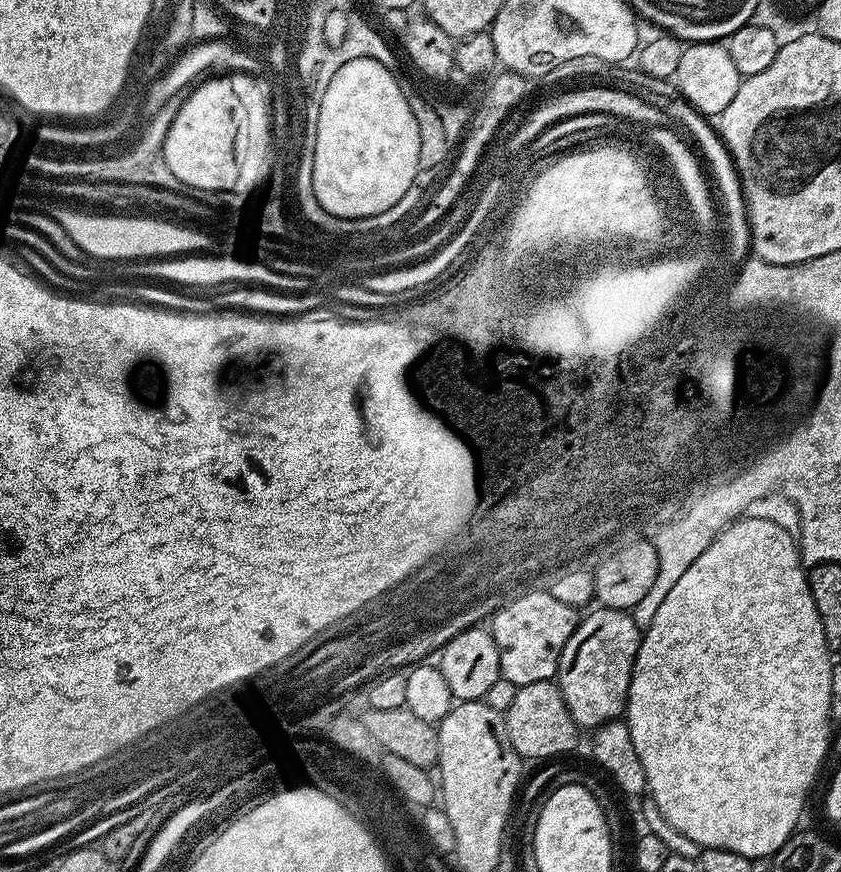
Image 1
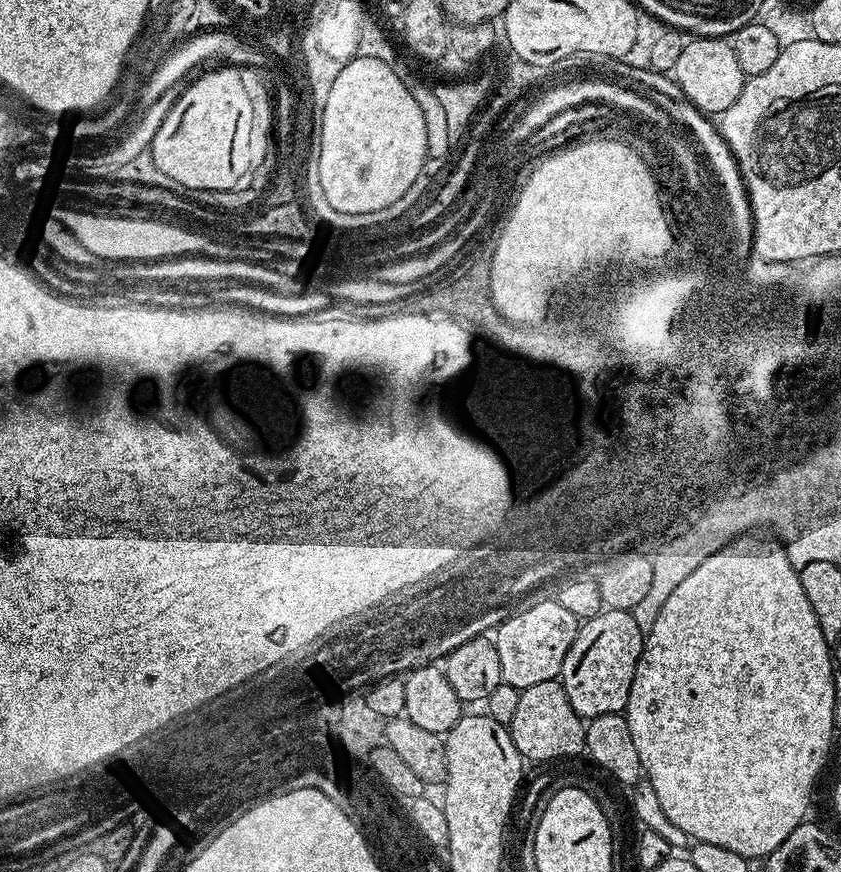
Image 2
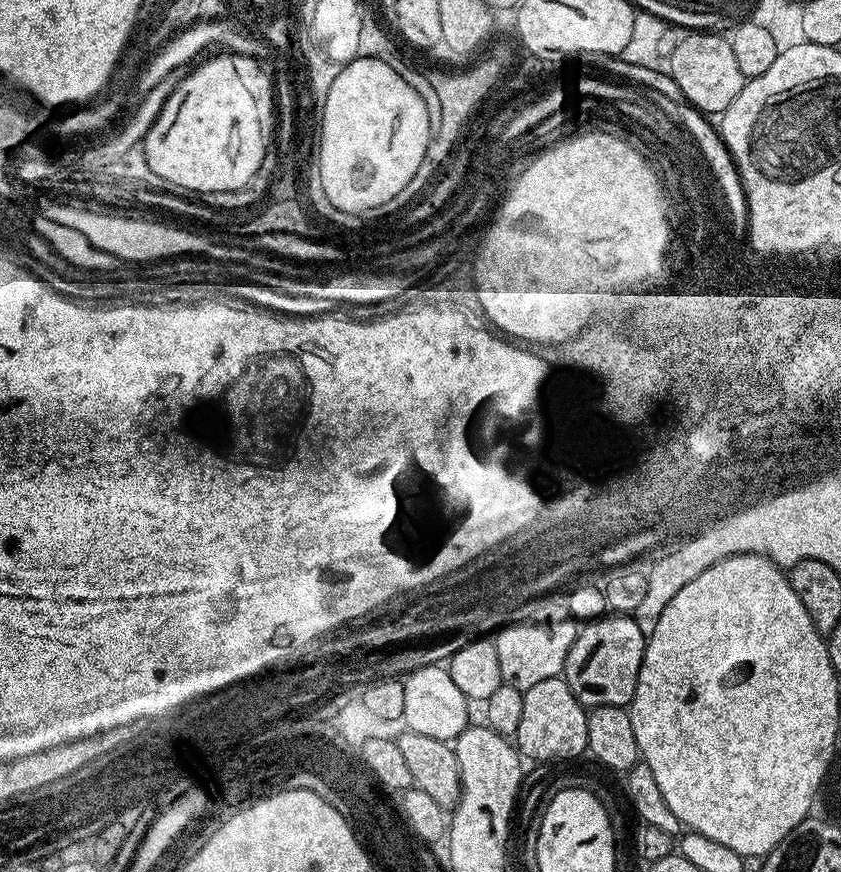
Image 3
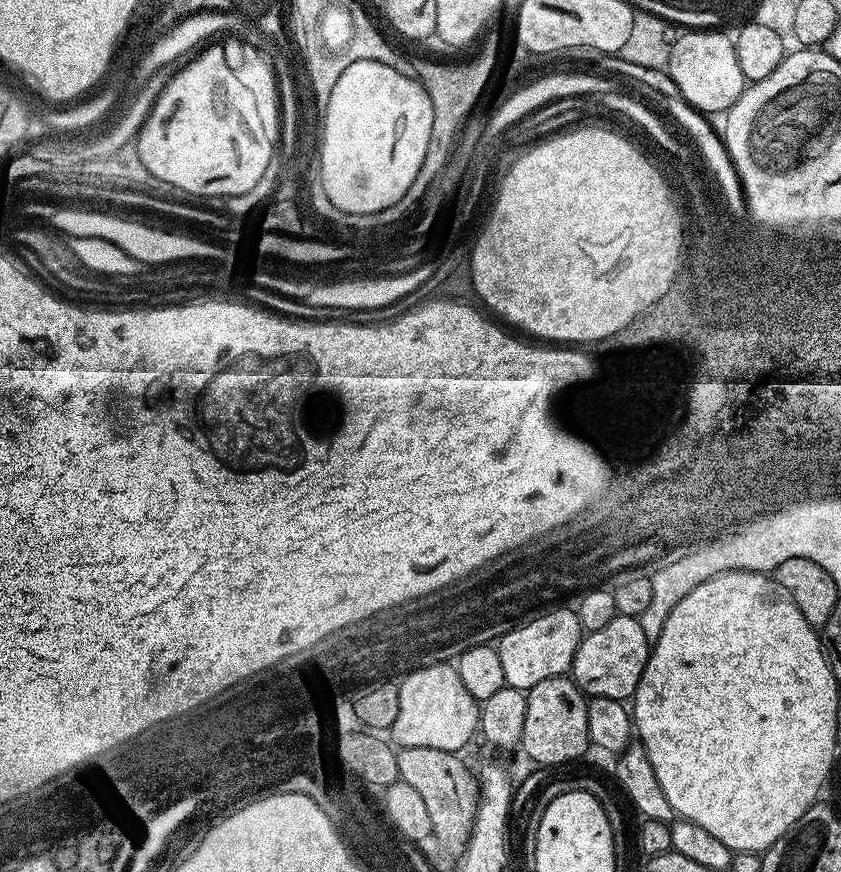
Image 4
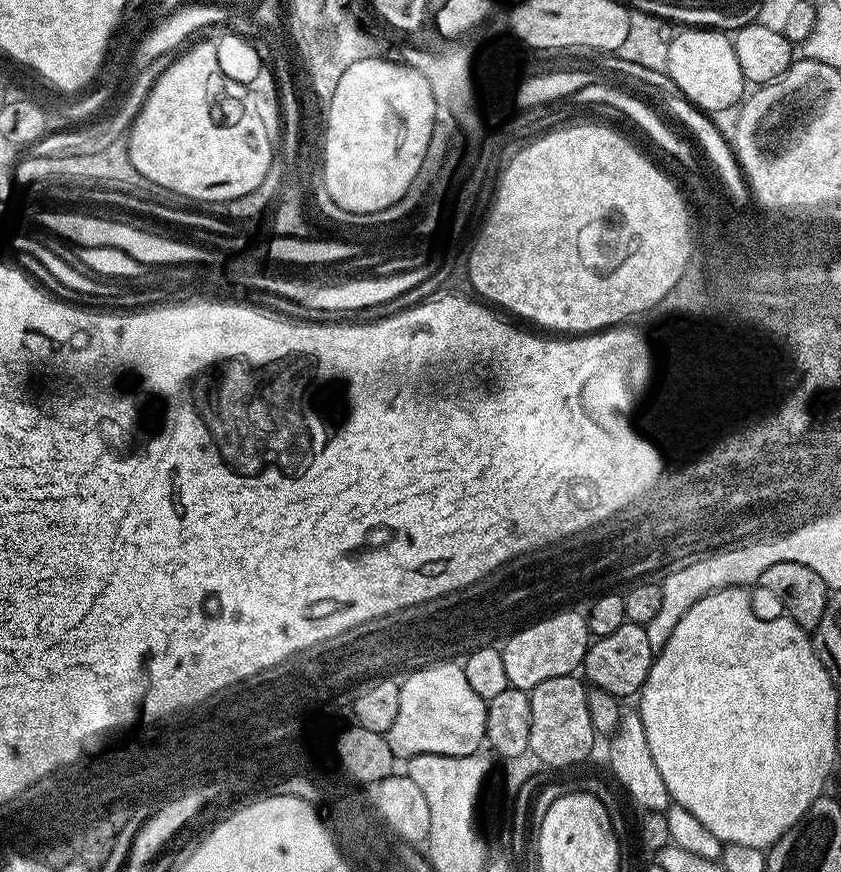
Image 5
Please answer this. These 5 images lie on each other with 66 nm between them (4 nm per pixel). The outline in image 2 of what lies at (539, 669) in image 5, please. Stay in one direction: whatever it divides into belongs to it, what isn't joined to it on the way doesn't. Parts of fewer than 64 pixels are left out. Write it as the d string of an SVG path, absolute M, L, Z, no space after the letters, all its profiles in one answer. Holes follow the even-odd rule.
M555 598L540 600L520 610L513 611L507 620L494 629L501 681L518 689L557 679L566 658L566 650L570 650L581 626L581 621Z

